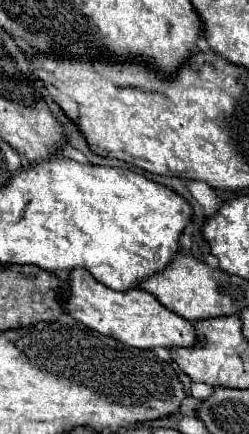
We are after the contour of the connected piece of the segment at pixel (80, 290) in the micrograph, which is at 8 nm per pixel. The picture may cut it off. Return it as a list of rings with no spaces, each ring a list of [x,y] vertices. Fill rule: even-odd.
[[[76,270],[70,276],[70,298],[66,304],[66,310],[72,318],[80,320],[88,328],[102,332],[104,336],[112,336],[128,346],[134,348],[192,348],[198,342],[198,334],[194,330],[194,324],[174,312],[170,312],[166,306],[162,306],[152,294],[146,290],[134,288],[132,292],[116,292],[104,284],[100,284],[94,276],[88,276],[84,270]]]

